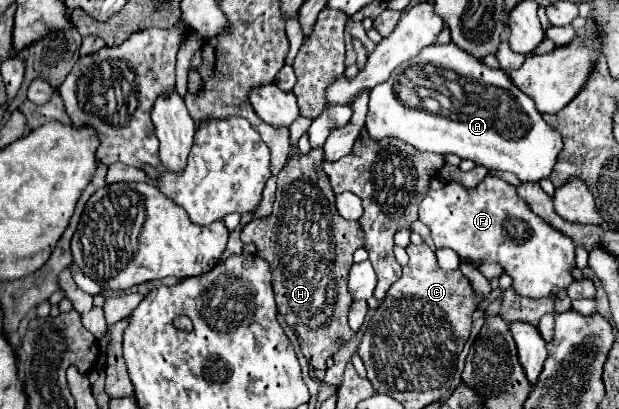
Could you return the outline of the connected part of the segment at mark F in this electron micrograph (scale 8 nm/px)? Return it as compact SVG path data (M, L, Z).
M487 176L475 188L465 188L461 182L445 182L439 190L429 188L419 204L419 220L431 230L437 248L451 248L463 260L499 262L513 278L513 290L519 296L541 298L573 282L573 244L551 224L533 214L515 192L515 186L499 176Z

